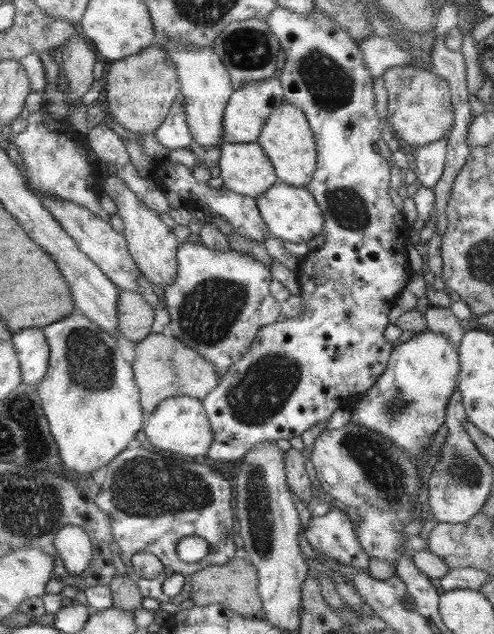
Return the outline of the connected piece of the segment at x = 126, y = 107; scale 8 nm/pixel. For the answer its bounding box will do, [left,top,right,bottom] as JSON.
[105,43,182,135]

